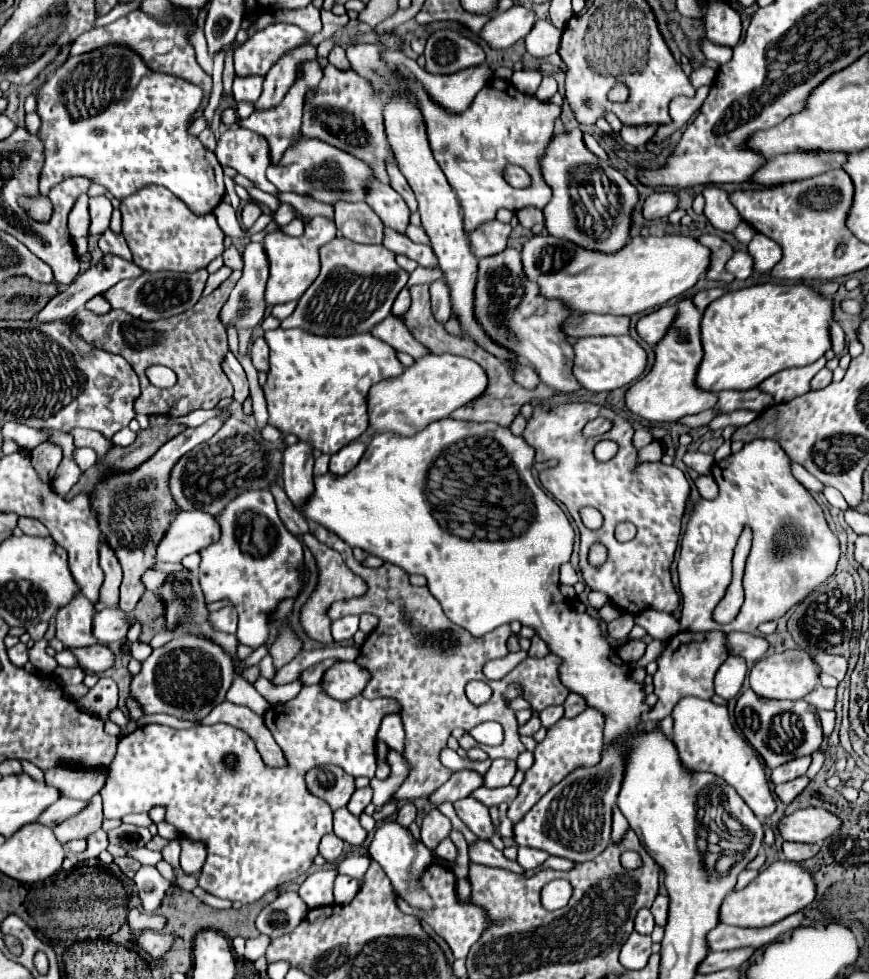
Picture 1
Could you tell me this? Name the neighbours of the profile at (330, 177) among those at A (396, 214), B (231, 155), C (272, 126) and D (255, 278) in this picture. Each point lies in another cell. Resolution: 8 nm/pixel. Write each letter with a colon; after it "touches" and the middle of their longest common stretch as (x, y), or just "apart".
A: touches (365, 188)
B: touches (269, 180)
C: touches (285, 151)
D: apart

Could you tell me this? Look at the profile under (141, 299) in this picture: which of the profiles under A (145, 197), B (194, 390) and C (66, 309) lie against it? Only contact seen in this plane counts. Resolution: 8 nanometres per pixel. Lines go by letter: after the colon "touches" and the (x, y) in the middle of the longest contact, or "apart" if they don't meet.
A: touches (175, 272)
B: touches (156, 319)
C: touches (122, 280)

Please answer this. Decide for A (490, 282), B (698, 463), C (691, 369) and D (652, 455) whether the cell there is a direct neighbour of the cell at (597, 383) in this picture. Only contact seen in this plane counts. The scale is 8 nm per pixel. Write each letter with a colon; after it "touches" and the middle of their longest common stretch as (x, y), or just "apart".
A: touches (572, 369)
B: apart
C: touches (638, 379)
D: apart

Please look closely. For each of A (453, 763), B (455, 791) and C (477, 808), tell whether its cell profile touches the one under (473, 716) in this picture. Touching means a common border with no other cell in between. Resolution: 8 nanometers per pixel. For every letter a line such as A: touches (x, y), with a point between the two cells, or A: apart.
A: touches (442, 762)
B: touches (442, 784)
C: apart

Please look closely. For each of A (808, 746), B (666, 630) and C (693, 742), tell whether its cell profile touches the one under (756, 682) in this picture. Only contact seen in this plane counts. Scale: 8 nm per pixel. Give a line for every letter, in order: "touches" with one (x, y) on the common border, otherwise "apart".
A: touches (773, 698)
B: apart
C: apart

